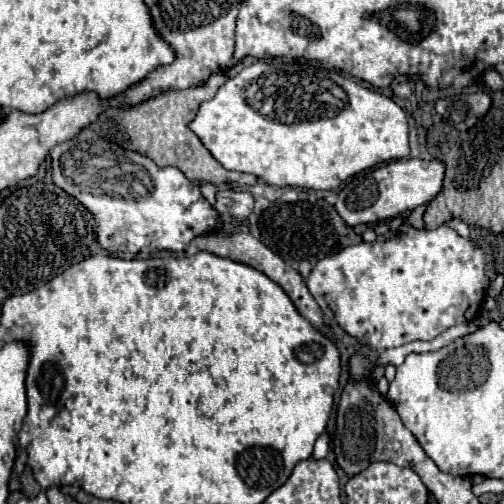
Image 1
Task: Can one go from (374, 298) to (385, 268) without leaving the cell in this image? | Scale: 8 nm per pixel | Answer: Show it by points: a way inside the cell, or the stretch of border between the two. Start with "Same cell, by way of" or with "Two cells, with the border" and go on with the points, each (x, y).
Same cell, by way of (375, 296)

